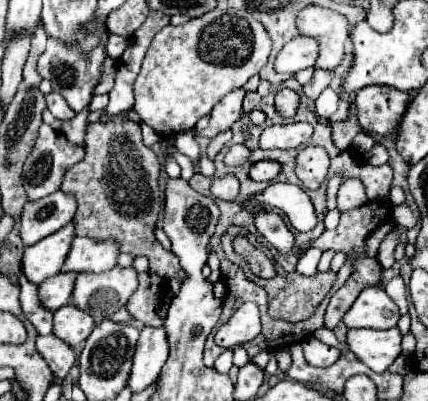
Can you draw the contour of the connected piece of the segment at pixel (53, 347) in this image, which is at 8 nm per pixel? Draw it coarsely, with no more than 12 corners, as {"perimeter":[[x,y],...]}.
{"perimeter":[[39,336],[37,350],[57,378],[75,366],[75,350],[57,336]]}

